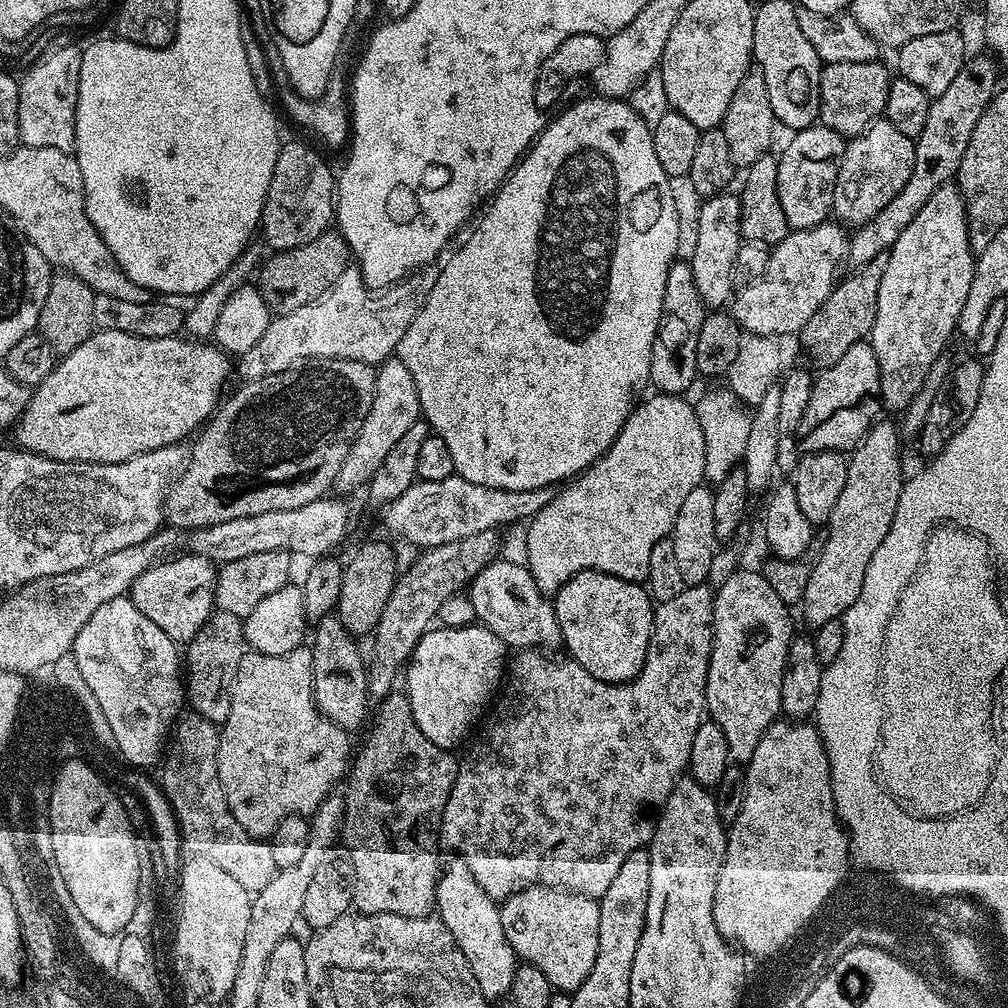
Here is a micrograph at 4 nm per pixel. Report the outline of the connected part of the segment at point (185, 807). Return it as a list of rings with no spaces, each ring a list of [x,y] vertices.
[[[189,711],[181,715],[174,724],[158,784],[176,817],[183,851],[189,857],[210,858],[210,862],[222,866],[222,870],[231,874],[248,893],[255,894],[275,878],[278,869],[274,854],[270,854],[269,841],[246,834],[246,830],[238,826],[238,818],[230,814],[230,806],[218,778],[216,755],[220,733],[221,729],[214,722],[196,712]]]

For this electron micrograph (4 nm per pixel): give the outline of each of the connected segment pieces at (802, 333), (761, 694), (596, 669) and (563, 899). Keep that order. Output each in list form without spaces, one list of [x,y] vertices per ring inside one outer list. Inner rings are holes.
[[[887,255],[878,256],[852,270],[852,273],[845,280],[843,277],[832,289],[826,302],[822,302],[820,309],[806,322],[806,326],[800,329],[798,339],[804,343],[805,350],[816,359],[817,369],[823,370],[834,366],[834,362],[838,362],[838,358],[842,358],[842,354],[846,354],[846,350],[850,350],[850,346],[854,346],[859,340],[871,337],[874,314],[878,306],[878,286],[882,286],[882,273],[886,270],[887,261]]]
[[[738,570],[734,574],[730,574],[730,578],[726,578],[726,582],[722,582],[722,586],[715,589],[712,597],[712,653],[710,654],[710,662],[708,663],[706,686],[704,687],[704,703],[706,705],[707,715],[715,724],[722,726],[722,734],[726,738],[729,757],[741,766],[747,765],[748,760],[754,758],[754,750],[758,750],[758,742],[762,742],[762,738],[766,734],[768,727],[775,724],[781,715],[782,674],[784,673],[784,667],[788,665],[788,647],[794,635],[792,616],[788,613],[791,612],[789,605],[784,604],[782,598],[778,598],[778,594],[774,594],[774,589],[770,586],[770,582],[766,582],[763,571],[744,571],[745,570]]]
[[[579,572],[554,597],[563,647],[594,678],[624,684],[642,670],[652,637],[654,601],[643,583],[635,584],[605,572]]]
[[[529,884],[527,888],[512,893],[500,904],[502,930],[523,963],[538,966],[546,978],[550,978],[553,989],[574,993],[586,982],[590,970],[594,970],[594,958],[598,954],[598,914],[600,905],[593,897],[577,892],[565,892],[563,888],[545,888],[542,884]]]

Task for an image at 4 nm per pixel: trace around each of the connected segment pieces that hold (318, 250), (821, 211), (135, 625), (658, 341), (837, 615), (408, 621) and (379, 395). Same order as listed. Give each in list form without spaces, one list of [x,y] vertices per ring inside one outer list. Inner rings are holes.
[[[329,228],[318,238],[314,238],[312,242],[306,243],[304,246],[294,247],[288,251],[275,252],[269,257],[266,264],[263,263],[259,269],[258,277],[260,276],[260,281],[258,281],[258,287],[263,295],[263,300],[276,314],[289,313],[290,310],[296,310],[300,306],[320,298],[338,280],[339,275],[344,273],[350,264],[348,244],[345,242],[344,236],[332,228]]]
[[[819,122],[811,128],[799,129],[793,136],[796,137],[778,152],[778,202],[782,202],[782,212],[786,214],[789,229],[816,228],[833,215],[834,186],[838,182],[838,170],[844,157],[846,140]]]
[[[127,595],[114,598],[94,614],[78,630],[76,641],[72,643],[71,655],[76,657],[78,670],[82,670],[82,678],[86,686],[90,686],[92,700],[100,707],[104,720],[108,723],[107,731],[115,744],[115,751],[125,756],[137,769],[148,770],[152,763],[161,759],[170,736],[170,725],[181,715],[186,704],[186,684],[182,679],[182,656],[176,653],[177,641],[172,640],[138,606],[132,604]]]
[[[683,258],[673,260],[666,274],[666,294],[662,298],[660,325],[656,331],[650,358],[648,379],[657,393],[666,396],[684,396],[687,388],[698,380],[696,371],[698,330],[702,330],[705,315],[706,305],[704,299],[698,294],[698,286],[694,286],[691,263]]]
[[[883,422],[873,424],[847,457],[846,486],[842,486],[834,514],[828,519],[828,537],[820,548],[816,564],[811,565],[810,582],[806,582],[802,601],[804,620],[812,624],[813,629],[841,619],[844,612],[854,606],[862,591],[862,578],[866,578],[866,566],[870,566],[874,550],[878,550],[882,538],[886,538],[886,530],[890,530],[890,522],[894,522],[894,510],[898,510],[898,498],[906,479],[906,472],[900,469],[902,432],[897,425],[896,428]]]
[[[497,529],[482,530],[482,534],[470,534],[470,538],[462,538],[458,542],[423,549],[405,574],[403,571],[390,594],[390,602],[386,602],[386,610],[382,610],[382,618],[374,633],[376,641],[372,644],[368,664],[368,695],[373,701],[383,700],[393,691],[396,675],[399,672],[401,675],[417,642],[429,631],[428,620],[437,619],[442,602],[471,584],[486,565],[497,559],[501,546],[502,536]]]
[[[389,358],[376,368],[374,400],[370,402],[370,410],[360,427],[356,441],[350,446],[348,457],[338,470],[335,487],[356,488],[359,484],[360,487],[367,485],[378,466],[385,461],[387,451],[393,449],[394,442],[418,419],[421,419],[420,399],[414,386],[414,378],[410,378],[410,370],[406,370],[399,358]]]

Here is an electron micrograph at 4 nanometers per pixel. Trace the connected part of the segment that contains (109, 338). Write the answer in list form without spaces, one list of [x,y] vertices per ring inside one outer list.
[[[97,330],[90,338],[86,338],[86,342],[82,342],[82,346],[63,353],[57,359],[56,367],[52,369],[50,375],[41,384],[35,385],[31,389],[26,410],[14,425],[17,440],[15,443],[25,452],[33,452],[39,456],[54,458],[62,462],[90,462],[91,464],[126,462],[130,458],[140,456],[143,452],[158,450],[171,444],[180,444],[183,441],[183,436],[190,435],[189,437],[191,437],[211,417],[221,403],[222,397],[225,395],[224,383],[227,382],[231,372],[233,375],[234,364],[228,353],[217,348],[212,342],[197,342],[195,339],[185,338],[183,335],[170,338],[138,338],[134,334],[122,334],[118,330],[110,330],[109,332]]]

